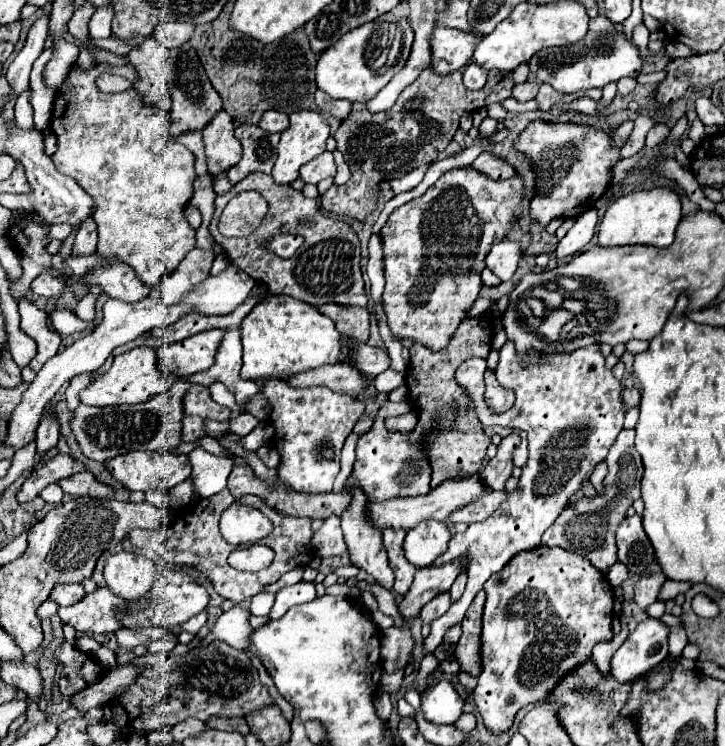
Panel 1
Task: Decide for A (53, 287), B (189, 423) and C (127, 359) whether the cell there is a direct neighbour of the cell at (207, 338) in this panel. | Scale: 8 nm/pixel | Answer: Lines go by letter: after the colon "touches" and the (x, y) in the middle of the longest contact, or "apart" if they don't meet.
A: apart
B: apart
C: touches (164, 369)

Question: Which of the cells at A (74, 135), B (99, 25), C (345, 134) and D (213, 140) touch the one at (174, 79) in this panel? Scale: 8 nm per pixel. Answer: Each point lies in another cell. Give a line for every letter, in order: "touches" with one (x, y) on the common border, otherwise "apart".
A: touches (168, 126)
B: apart
C: apart
D: touches (210, 118)

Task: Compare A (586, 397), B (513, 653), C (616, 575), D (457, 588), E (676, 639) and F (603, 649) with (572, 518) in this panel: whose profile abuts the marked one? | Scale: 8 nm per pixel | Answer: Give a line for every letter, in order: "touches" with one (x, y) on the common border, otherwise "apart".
A: touches (554, 521)
B: touches (577, 553)
C: touches (610, 567)
D: apart
E: apart
F: apart

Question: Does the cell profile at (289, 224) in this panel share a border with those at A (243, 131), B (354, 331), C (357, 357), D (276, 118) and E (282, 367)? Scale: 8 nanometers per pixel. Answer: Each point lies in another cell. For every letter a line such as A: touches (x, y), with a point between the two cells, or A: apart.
A: touches (250, 173)
B: touches (343, 304)
C: apart
D: apart
E: touches (294, 297)

